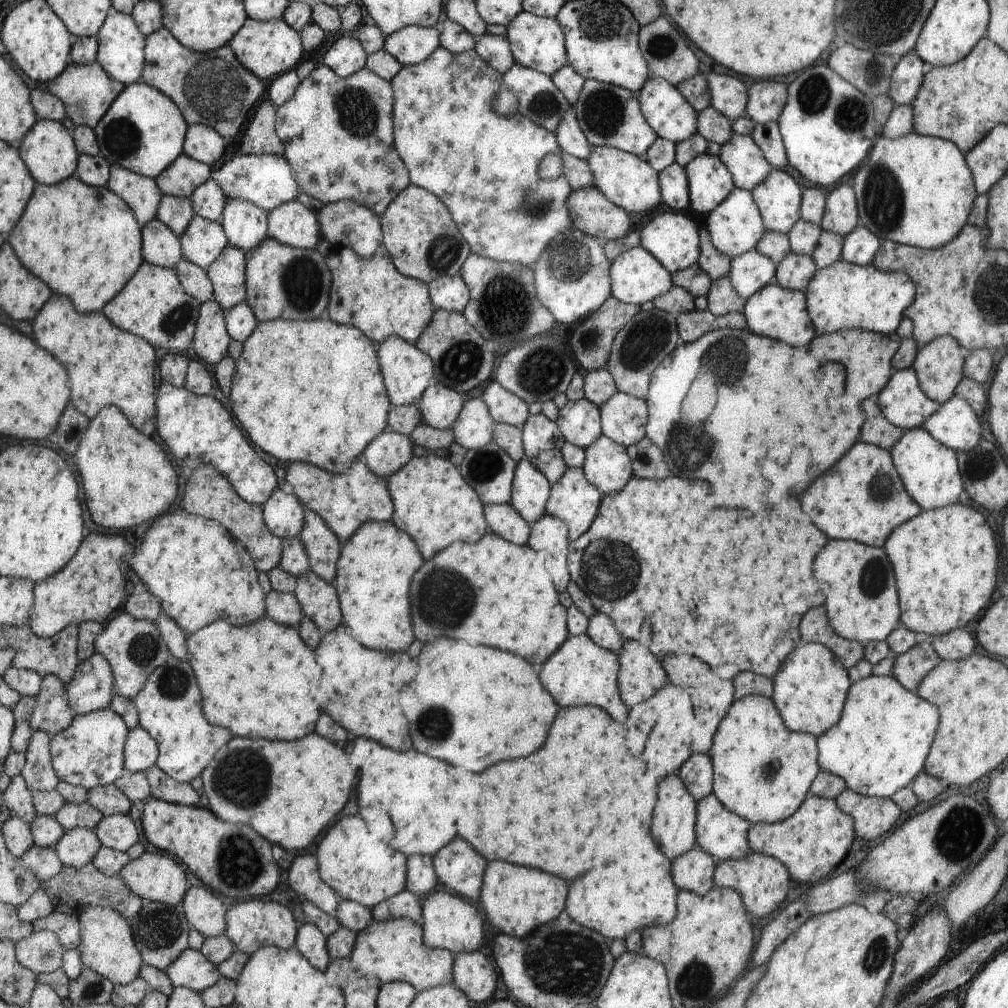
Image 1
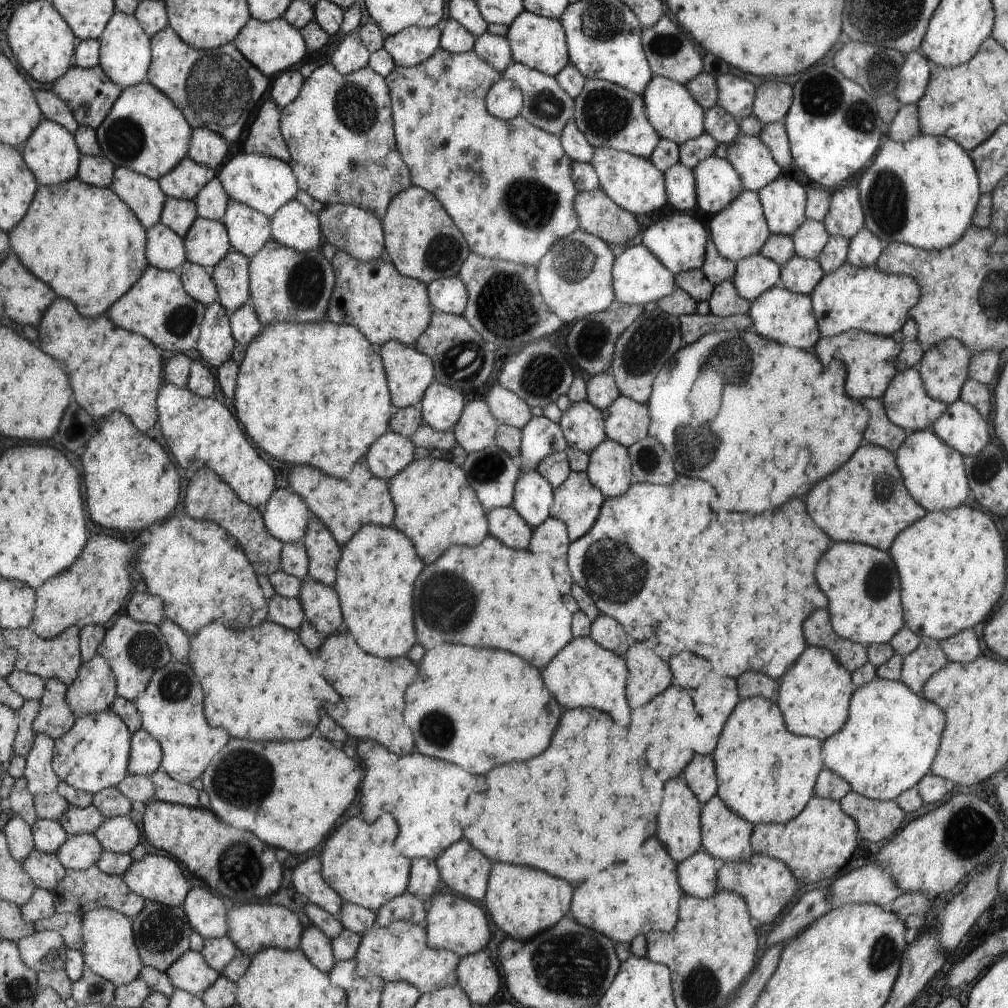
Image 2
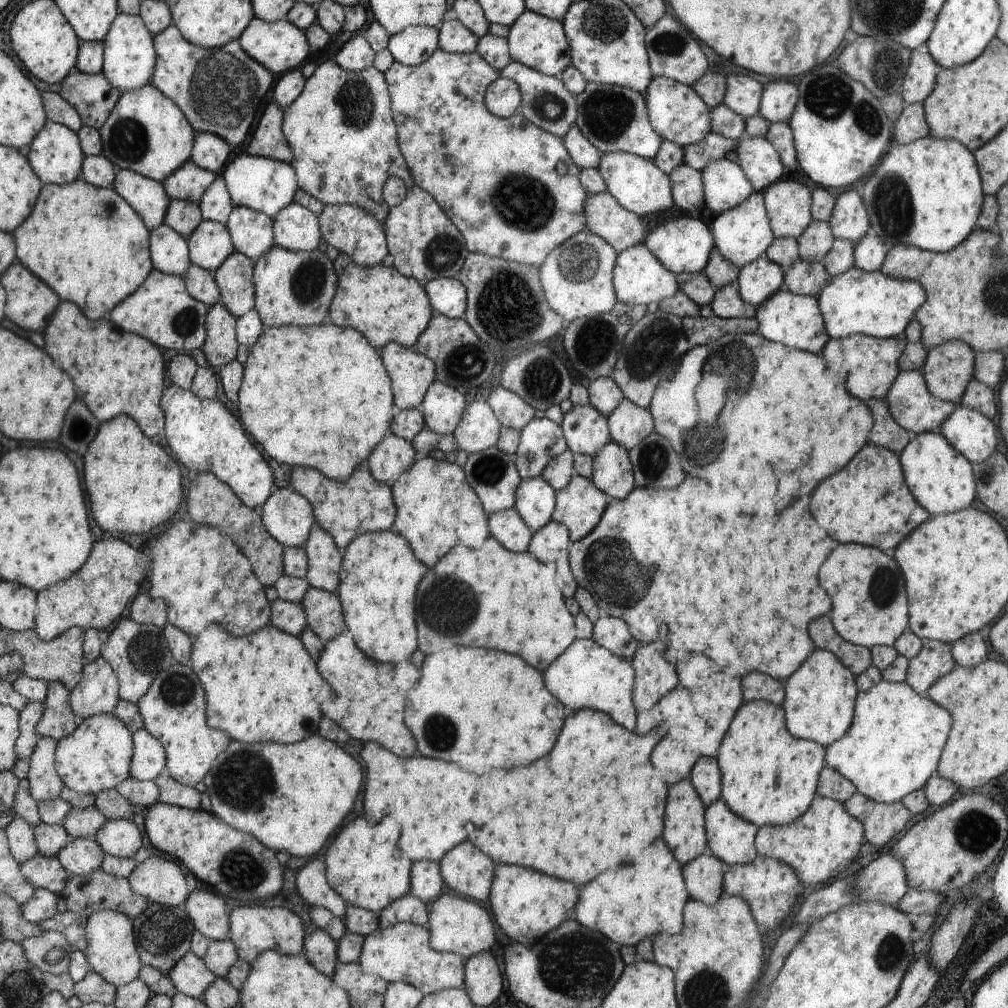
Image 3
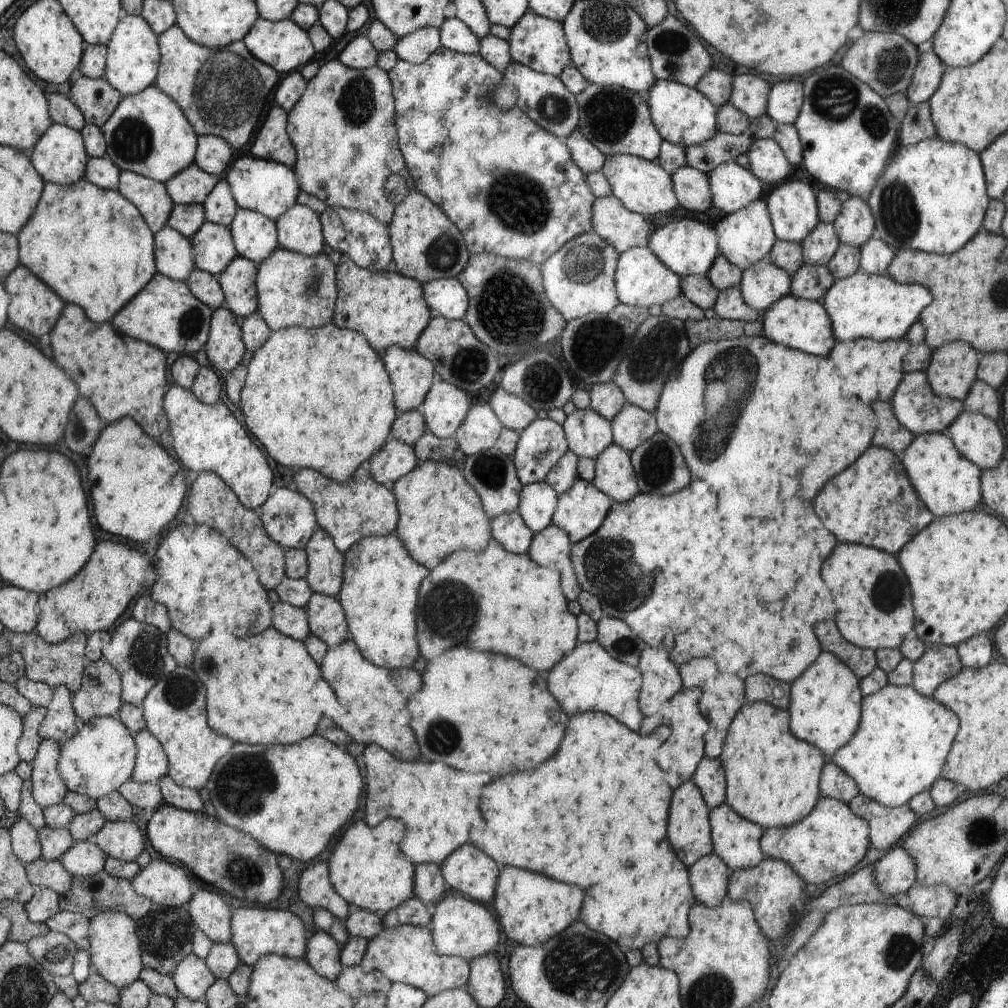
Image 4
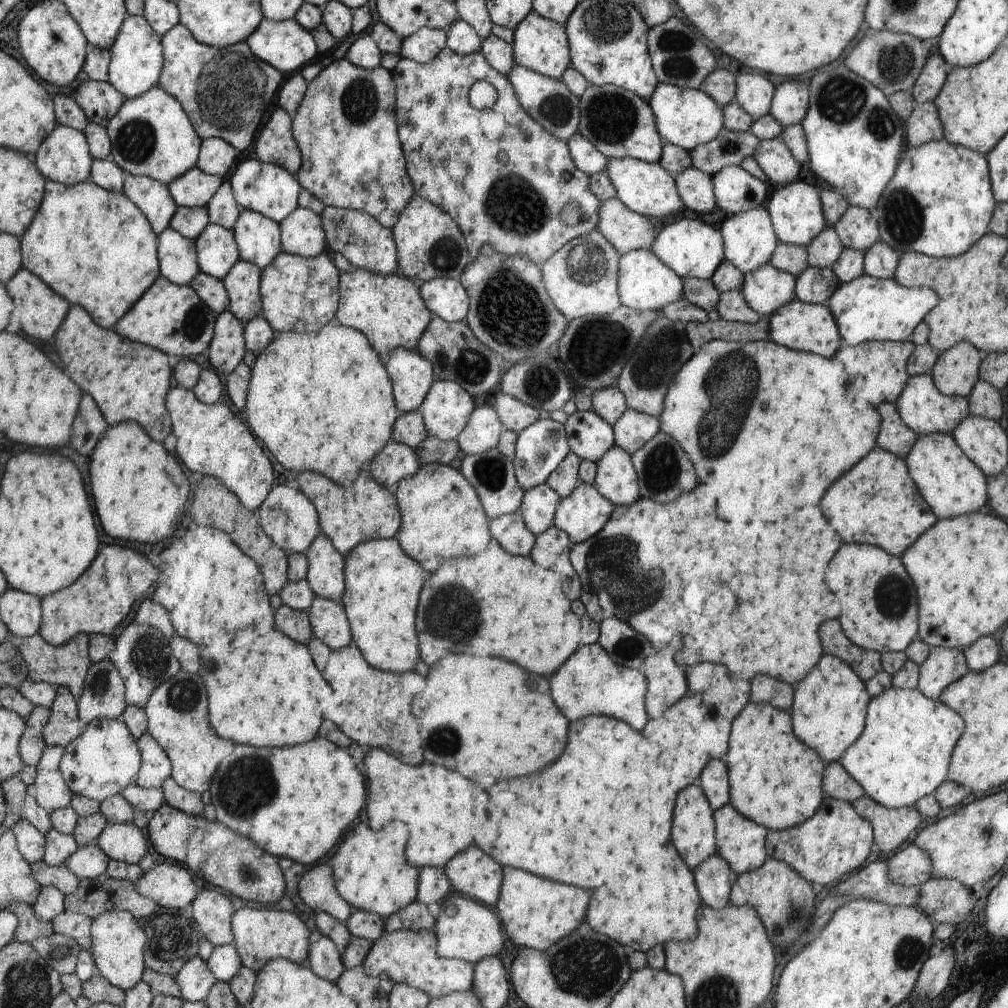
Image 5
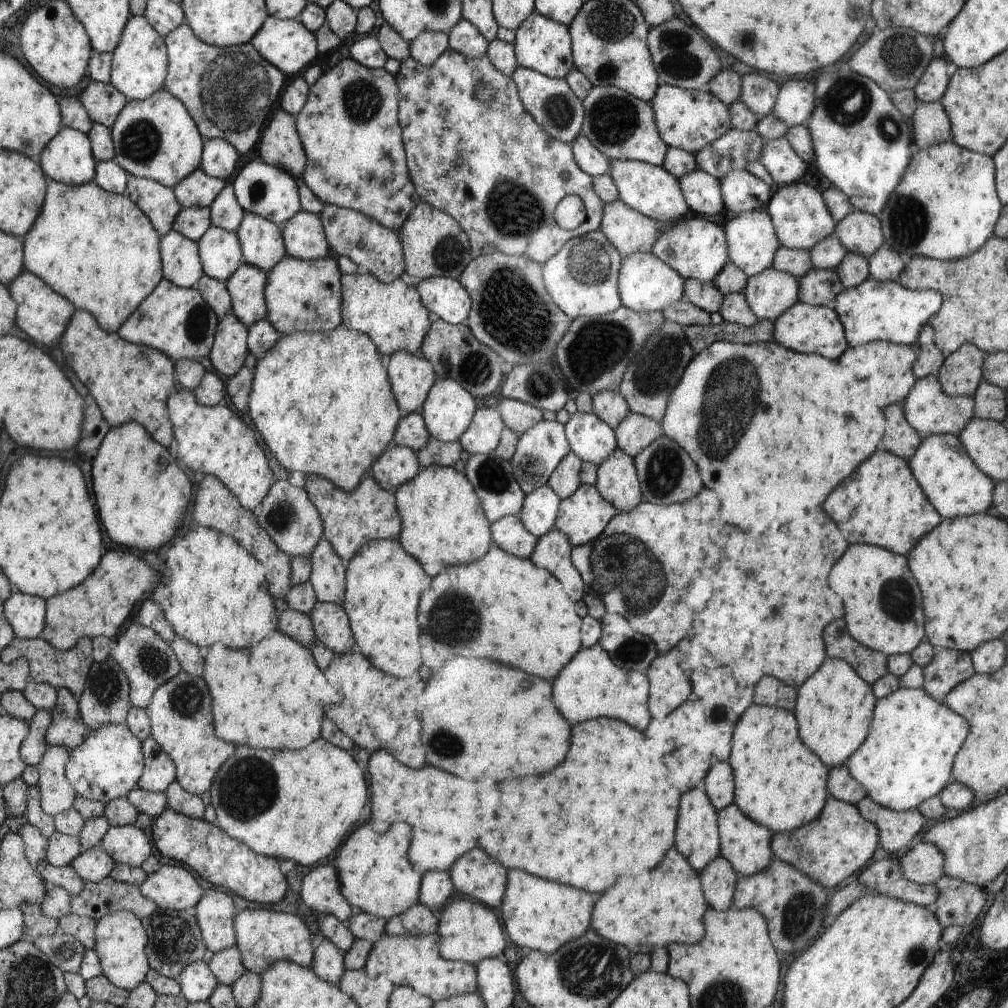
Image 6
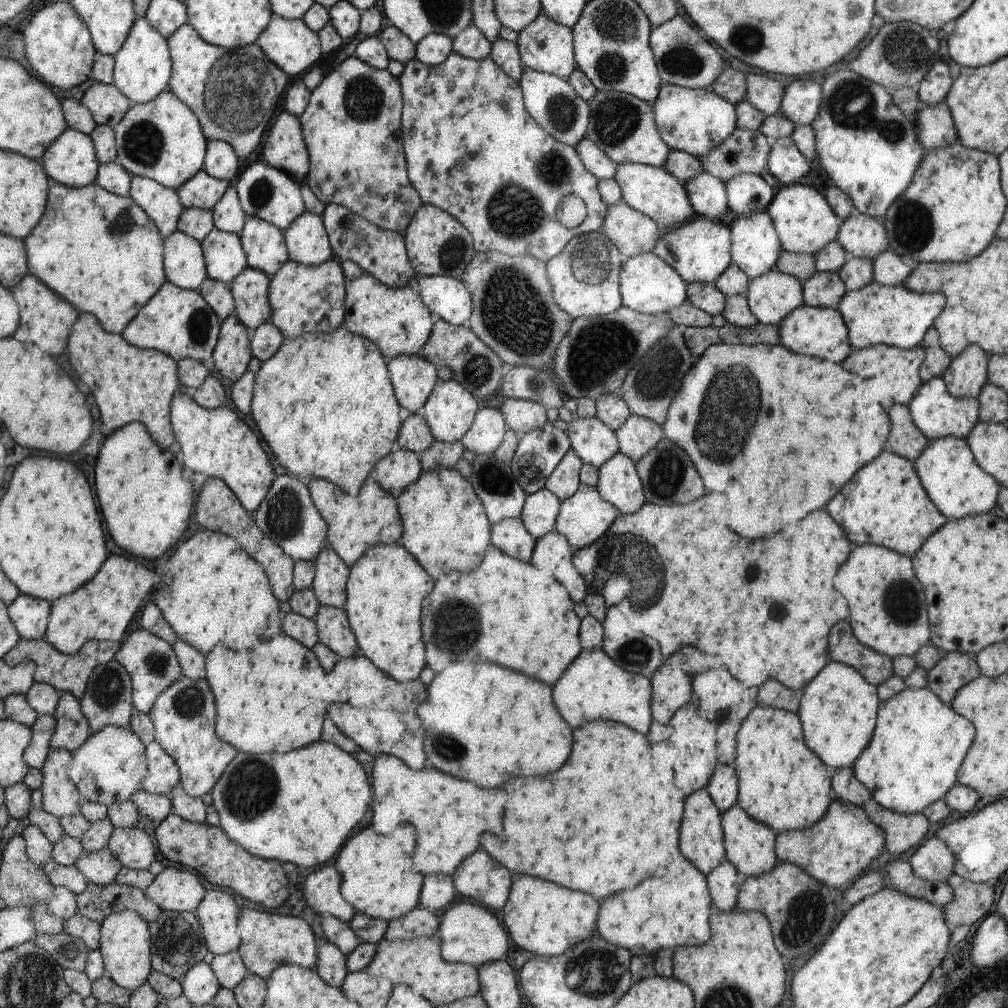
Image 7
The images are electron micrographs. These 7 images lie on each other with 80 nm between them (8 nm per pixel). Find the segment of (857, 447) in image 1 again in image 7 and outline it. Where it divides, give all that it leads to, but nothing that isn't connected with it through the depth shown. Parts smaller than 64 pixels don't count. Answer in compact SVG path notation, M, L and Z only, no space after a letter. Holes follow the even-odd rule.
M882 452L874 462L860 468L846 486L826 504L826 512L842 526L846 538L854 544L878 544L886 546L890 550L899 552L907 557L914 553L926 542L926 538L942 524L949 520L938 510L938 507L926 494L918 474L916 474L913 462L890 452Z

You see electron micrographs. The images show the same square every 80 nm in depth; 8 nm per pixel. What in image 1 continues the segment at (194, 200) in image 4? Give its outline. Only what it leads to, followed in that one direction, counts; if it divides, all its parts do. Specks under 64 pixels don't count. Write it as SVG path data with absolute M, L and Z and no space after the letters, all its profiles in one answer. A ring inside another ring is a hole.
M182 154L168 169L158 173L156 181L164 196L189 198L212 177L213 169L206 163L198 162L189 155Z

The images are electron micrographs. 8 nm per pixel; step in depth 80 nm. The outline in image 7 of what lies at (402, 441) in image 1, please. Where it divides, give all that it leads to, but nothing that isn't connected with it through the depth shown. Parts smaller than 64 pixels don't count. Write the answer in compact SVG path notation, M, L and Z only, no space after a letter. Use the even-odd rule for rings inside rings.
M399 448L377 462L372 477L397 496L421 478L420 461L414 451Z

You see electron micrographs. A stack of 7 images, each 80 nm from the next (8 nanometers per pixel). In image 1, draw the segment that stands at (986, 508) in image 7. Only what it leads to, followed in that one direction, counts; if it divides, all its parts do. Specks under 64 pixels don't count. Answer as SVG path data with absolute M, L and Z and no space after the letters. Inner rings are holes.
M922 427L913 428L895 442L889 450L893 465L900 474L906 492L920 508L940 508L959 502L964 485L958 466L957 452L940 444Z

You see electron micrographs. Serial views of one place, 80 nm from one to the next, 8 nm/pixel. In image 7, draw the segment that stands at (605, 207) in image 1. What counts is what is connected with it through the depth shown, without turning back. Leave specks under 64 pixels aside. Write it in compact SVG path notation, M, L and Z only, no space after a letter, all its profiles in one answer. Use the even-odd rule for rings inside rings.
M624 200L616 205L608 205L604 224L601 231L618 246L618 250L630 257L652 253L654 245L660 238L660 228L649 215L634 210Z

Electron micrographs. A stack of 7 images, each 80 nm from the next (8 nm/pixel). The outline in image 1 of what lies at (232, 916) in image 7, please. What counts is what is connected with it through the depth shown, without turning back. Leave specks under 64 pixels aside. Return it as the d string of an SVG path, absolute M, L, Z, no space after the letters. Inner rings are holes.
M193 886L185 894L182 903L185 917L205 938L225 934L225 914L228 907L210 889Z

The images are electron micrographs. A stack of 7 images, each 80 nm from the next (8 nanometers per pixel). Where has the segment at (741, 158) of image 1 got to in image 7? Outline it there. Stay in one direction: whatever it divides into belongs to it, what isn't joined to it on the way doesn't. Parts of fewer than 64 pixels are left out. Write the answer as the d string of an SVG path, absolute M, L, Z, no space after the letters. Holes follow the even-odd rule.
M786 137L773 142L768 155L767 170L778 180L779 187L790 186L808 174L810 163L796 146L796 142L791 137Z

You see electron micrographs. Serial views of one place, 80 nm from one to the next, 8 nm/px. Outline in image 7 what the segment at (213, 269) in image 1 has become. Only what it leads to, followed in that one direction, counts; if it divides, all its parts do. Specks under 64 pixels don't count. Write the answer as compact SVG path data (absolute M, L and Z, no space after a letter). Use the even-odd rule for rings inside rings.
M246 268L229 282L236 300L235 315L243 324L257 329L272 318L269 302L271 278L265 271Z

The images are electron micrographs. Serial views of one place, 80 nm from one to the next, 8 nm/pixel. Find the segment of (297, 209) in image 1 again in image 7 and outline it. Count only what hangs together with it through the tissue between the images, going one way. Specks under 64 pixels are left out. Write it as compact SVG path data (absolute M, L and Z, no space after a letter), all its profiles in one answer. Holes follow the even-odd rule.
M308 211L302 213L284 230L289 260L316 266L332 259L326 231L320 216Z

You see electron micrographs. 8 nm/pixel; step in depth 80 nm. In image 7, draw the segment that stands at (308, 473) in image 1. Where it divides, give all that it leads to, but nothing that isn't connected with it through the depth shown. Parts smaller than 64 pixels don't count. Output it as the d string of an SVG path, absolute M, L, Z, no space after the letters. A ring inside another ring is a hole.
M373 477L367 478L360 492L355 495L324 479L311 480L307 486L315 506L327 522L328 546L333 547L349 566L360 560L371 546L400 542L404 534L404 522L396 496L386 491Z

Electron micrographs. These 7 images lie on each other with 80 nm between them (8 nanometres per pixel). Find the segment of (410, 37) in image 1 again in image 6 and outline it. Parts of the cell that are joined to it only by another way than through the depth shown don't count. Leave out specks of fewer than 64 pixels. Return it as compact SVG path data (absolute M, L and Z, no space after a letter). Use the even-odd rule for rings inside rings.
M426 31L409 41L409 53L416 62L432 66L434 61L449 48L449 33Z

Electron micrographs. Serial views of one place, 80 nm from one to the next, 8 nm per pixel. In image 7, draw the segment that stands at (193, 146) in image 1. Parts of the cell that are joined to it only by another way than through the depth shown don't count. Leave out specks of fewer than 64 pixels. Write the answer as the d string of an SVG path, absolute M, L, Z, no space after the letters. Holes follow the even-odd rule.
M209 141L205 156L204 170L217 179L228 182L241 172L241 158L224 141Z

